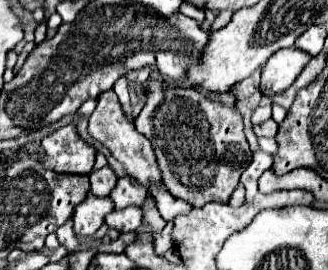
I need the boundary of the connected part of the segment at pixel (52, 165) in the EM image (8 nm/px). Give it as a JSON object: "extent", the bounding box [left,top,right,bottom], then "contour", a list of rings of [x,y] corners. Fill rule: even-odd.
{"extent":[42,124,96,176],"contour":[[[74,124],[44,136],[42,150],[46,152],[46,166],[58,174],[86,176],[92,172],[96,150],[78,136]]]}

